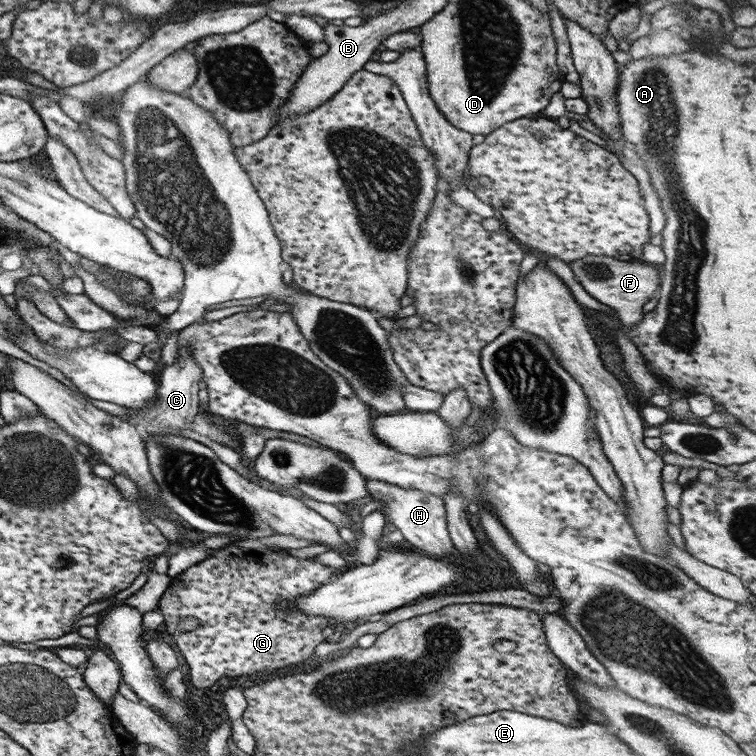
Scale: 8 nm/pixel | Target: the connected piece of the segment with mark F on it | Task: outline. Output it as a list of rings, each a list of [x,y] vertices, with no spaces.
[[[587,255],[577,261],[566,263],[574,279],[585,292],[595,298],[617,315],[623,327],[630,327],[643,318],[642,306],[653,298],[653,292],[659,287],[661,276],[658,266],[648,265],[643,262],[622,262],[613,258]]]

